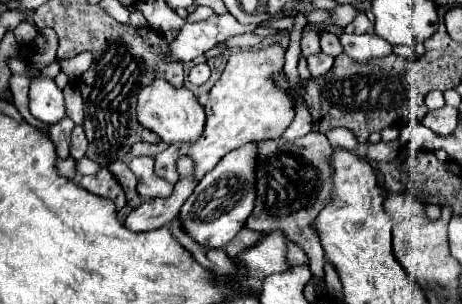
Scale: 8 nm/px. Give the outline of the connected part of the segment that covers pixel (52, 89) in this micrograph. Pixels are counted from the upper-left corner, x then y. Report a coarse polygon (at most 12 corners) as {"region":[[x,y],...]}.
{"region":[[33,78],[29,110],[55,124],[67,116],[63,90],[49,78]]}

